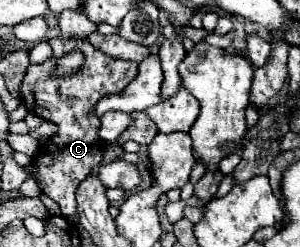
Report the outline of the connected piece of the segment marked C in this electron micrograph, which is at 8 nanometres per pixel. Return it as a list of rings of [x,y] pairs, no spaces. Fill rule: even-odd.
[[[53,37],[49,39],[49,43],[53,45],[55,57],[41,65],[29,65],[21,85],[21,97],[29,113],[35,113],[41,119],[53,121],[57,125],[57,133],[49,139],[49,145],[55,145],[55,147],[41,147],[33,163],[39,171],[41,191],[59,203],[63,217],[79,225],[75,183],[77,179],[85,179],[85,175],[91,173],[91,169],[101,161],[101,151],[103,151],[103,141],[97,137],[97,127],[101,121],[95,115],[89,115],[89,107],[95,105],[97,99],[105,95],[123,91],[131,83],[133,75],[137,75],[137,63],[109,59],[105,53],[101,53],[87,41],[77,43],[77,39]],[[67,49],[81,49],[85,55],[85,63],[75,75],[59,77],[57,73],[53,73],[53,67],[55,67],[55,61],[67,53]]]

